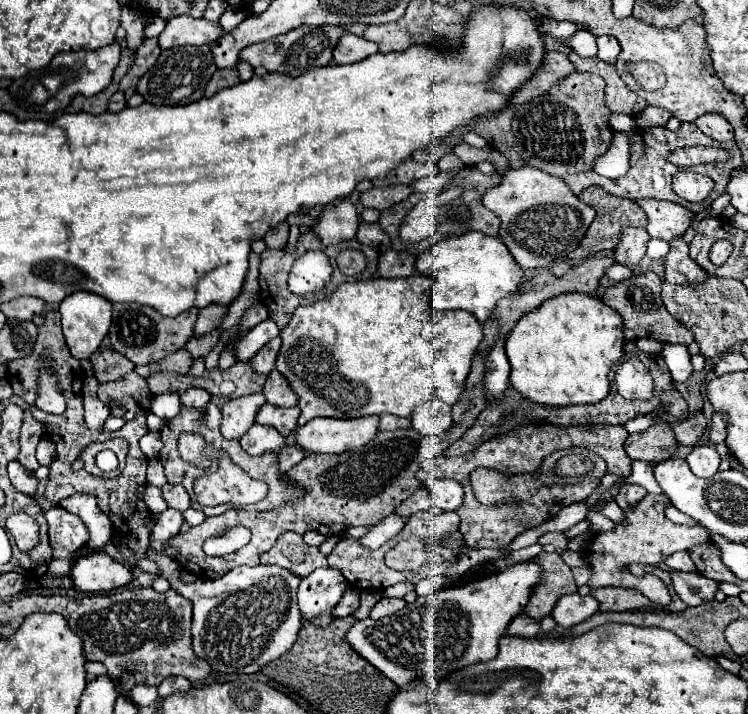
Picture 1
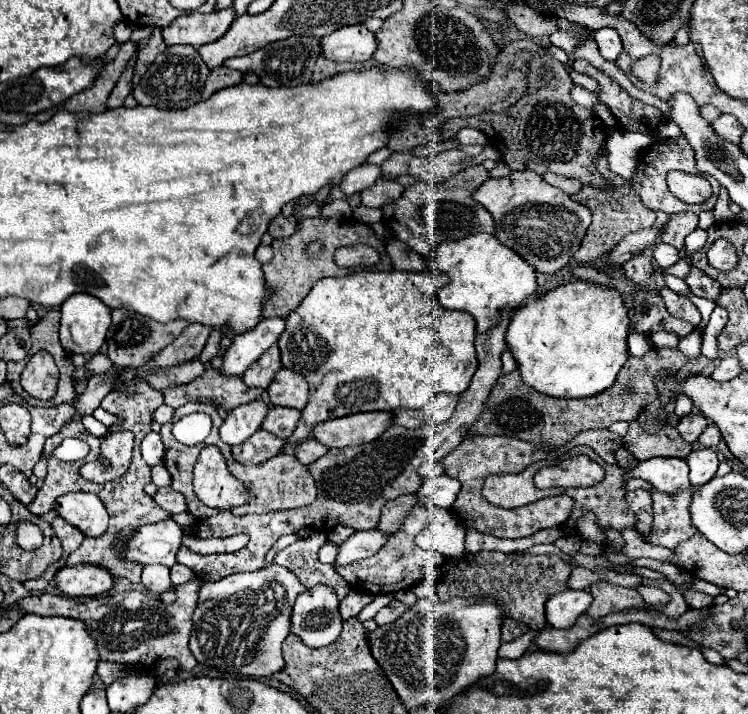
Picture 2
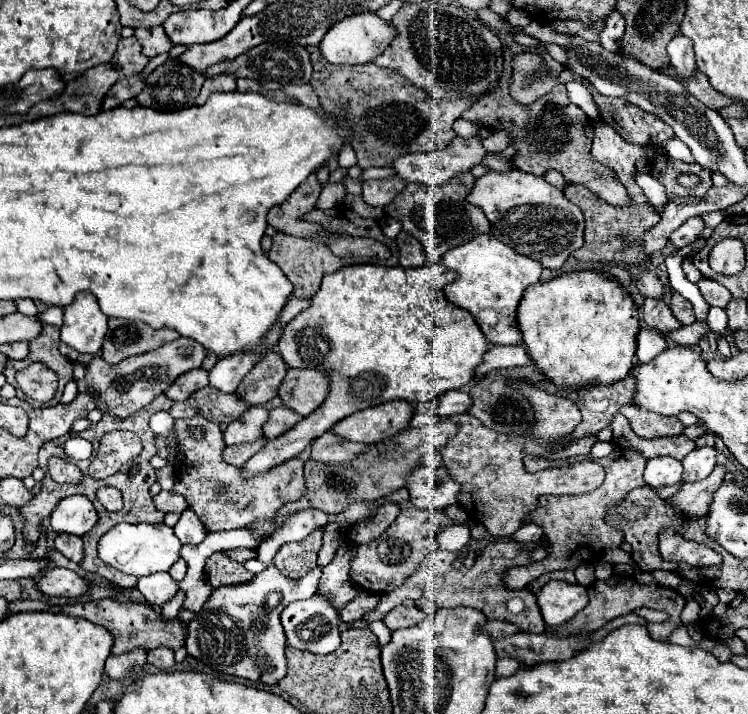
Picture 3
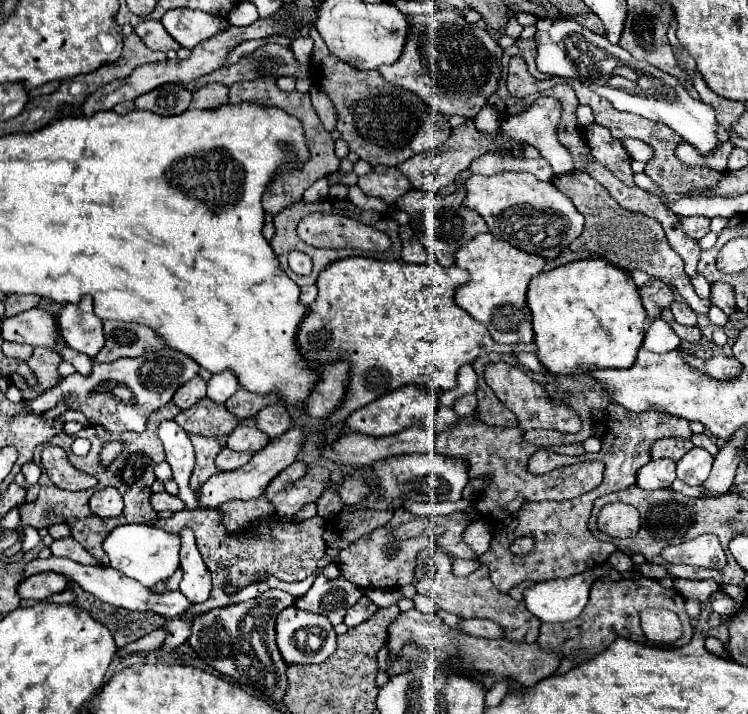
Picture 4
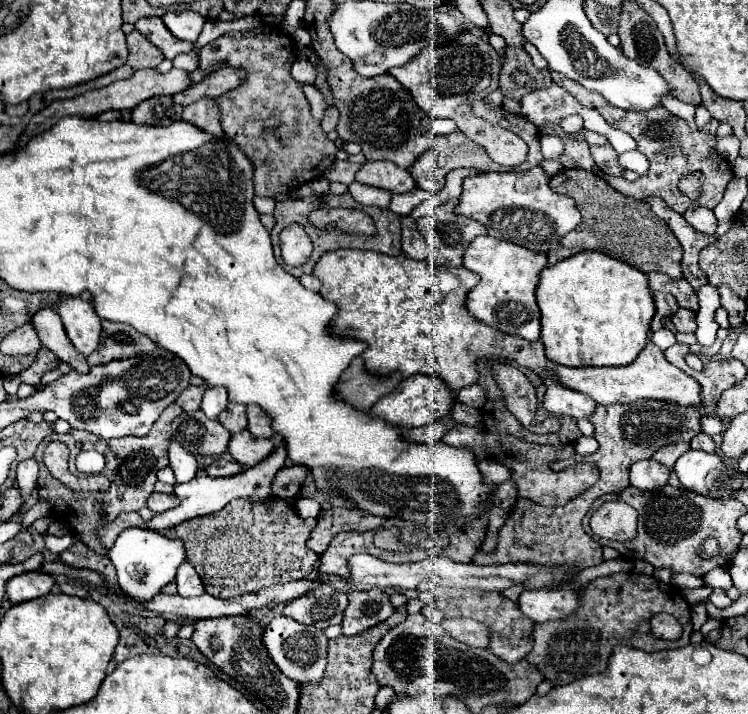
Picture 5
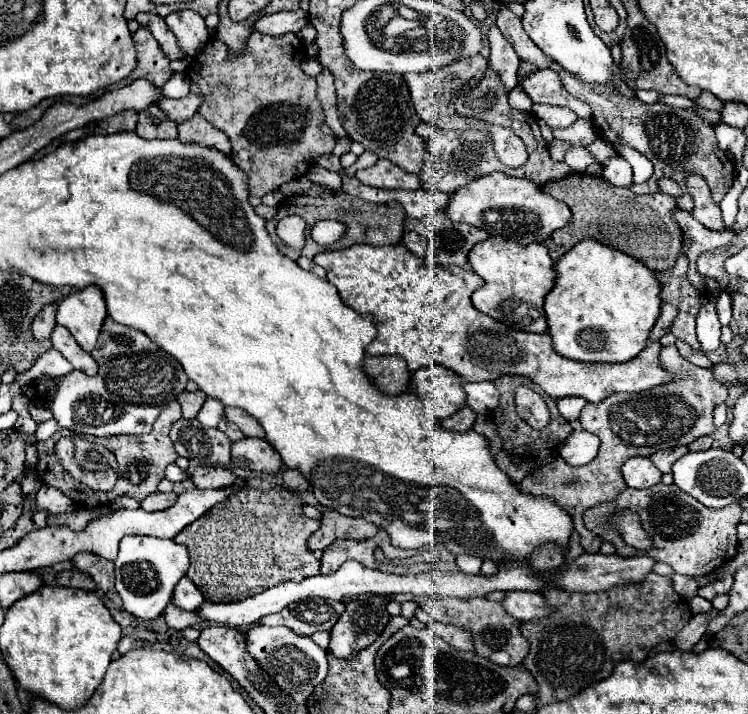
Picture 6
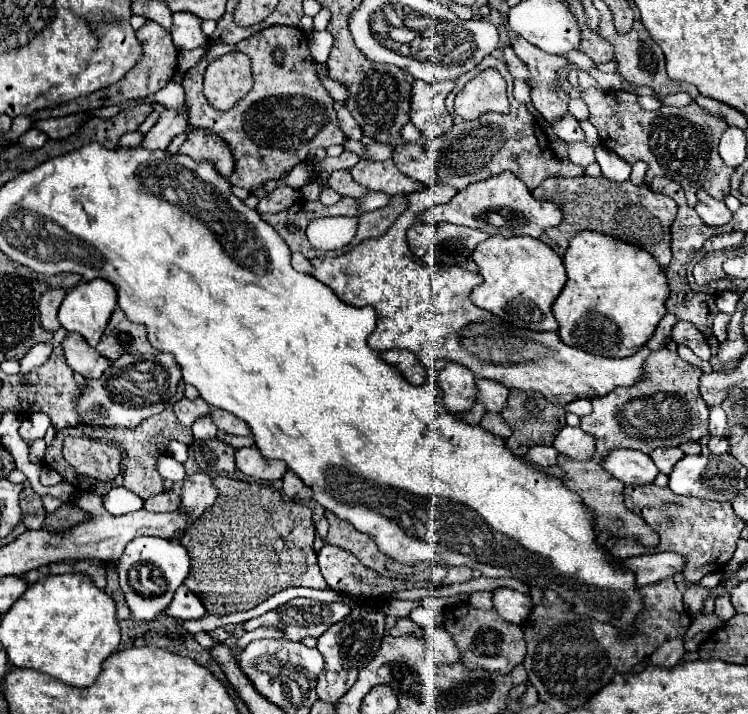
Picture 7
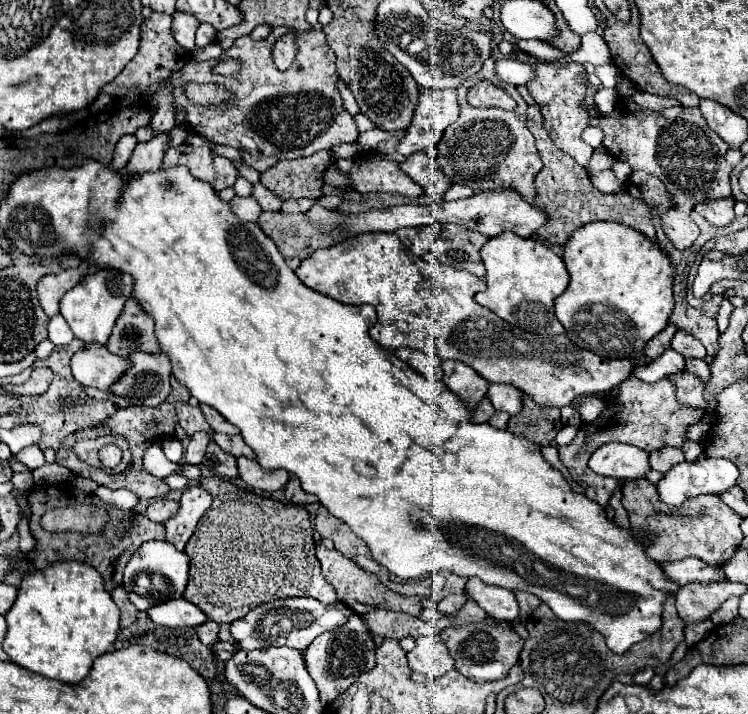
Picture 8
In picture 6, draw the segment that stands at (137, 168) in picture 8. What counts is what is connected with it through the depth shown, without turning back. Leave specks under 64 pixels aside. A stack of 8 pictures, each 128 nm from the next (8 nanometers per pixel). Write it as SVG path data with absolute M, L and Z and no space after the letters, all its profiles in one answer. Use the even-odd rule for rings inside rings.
M190 92L188 96L176 98L176 100L172 100L172 98L162 98L162 100L158 100L158 104L160 104L160 108L168 114L170 120L174 120L174 122L180 124L180 122L188 120L188 118L200 108L202 98L204 98L204 96L196 96L196 94Z

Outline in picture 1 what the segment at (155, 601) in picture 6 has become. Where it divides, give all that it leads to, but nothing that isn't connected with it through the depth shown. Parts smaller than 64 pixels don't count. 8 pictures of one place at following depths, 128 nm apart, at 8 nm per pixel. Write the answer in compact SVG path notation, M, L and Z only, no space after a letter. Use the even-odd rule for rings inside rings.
M166 508L162 514L156 516L156 526L154 526L154 532L152 532L152 548L156 552L160 552L166 542L178 534L180 526L182 526L184 518L182 518L182 512L176 512L174 508Z

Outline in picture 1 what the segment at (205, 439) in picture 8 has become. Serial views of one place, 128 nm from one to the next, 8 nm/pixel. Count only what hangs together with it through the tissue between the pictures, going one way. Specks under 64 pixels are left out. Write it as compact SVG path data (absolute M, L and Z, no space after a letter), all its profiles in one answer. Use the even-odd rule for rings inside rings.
M264 320L258 326L254 326L250 332L244 334L244 338L238 342L236 358L238 360L250 360L266 342L270 342L274 336L278 336L280 330L274 320Z

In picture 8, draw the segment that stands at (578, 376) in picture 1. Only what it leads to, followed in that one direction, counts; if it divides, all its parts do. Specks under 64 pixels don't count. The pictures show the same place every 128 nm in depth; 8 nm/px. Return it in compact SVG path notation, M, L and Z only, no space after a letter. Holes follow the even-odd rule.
M592 222L578 228L564 246L564 264L570 272L570 284L554 300L556 318L562 322L566 336L580 348L604 358L634 358L644 350L650 338L664 330L674 308L672 298L672 264L668 256L640 232L616 222Z

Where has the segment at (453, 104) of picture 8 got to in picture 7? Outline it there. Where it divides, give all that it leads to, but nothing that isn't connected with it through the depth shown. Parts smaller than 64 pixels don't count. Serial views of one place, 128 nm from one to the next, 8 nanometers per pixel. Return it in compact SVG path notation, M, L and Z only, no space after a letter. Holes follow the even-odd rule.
M414 80L412 84L410 120L416 128L422 130L428 140L452 128L452 116L444 106L444 100L452 92L452 88L452 80L438 84L424 84L422 80ZM378 142L366 144L366 146L364 146L364 152L366 152L366 158L364 158L364 160L370 160L370 162L374 162L374 160L386 160L386 158L390 158L390 154L392 154L392 150L390 150L388 146L378 144Z

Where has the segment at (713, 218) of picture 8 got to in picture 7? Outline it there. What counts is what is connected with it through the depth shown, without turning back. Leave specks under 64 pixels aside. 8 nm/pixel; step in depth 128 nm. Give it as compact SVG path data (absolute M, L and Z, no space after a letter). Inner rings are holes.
M700 188L698 192L698 204L696 204L696 212L702 218L702 222L706 226L718 228L724 226L726 222L730 222L732 214L726 208L726 204L722 200L716 200L712 196L708 196L708 192L704 192L704 188Z

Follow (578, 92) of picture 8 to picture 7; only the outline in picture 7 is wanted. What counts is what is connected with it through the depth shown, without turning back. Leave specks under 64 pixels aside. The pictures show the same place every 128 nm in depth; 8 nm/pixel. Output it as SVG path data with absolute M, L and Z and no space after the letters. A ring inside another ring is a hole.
M514 36L510 42L516 56L528 66L530 70L530 84L532 84L532 104L534 108L550 122L568 112L568 100L570 96L562 90L554 92L554 82L560 84L560 70L568 64L566 58L548 54L526 40L520 40L520 36ZM570 142L570 160L582 168L594 162L594 148L586 146L584 142Z

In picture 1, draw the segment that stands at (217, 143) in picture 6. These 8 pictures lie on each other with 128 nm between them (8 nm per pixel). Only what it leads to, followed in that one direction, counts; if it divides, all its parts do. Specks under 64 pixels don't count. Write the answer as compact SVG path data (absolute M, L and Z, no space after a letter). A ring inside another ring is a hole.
M226 68L226 70L216 70L212 80L208 82L208 88L206 88L206 96L214 96L216 92L220 92L222 88L230 88L230 86L236 86L240 82L238 78L238 72L236 68Z

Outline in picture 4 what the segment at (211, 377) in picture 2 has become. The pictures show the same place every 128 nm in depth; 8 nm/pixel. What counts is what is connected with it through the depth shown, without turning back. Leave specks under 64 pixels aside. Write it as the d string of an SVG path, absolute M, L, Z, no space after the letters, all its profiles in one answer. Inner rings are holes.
M198 400L192 408L182 410L174 418L188 434L202 436L222 436L230 434L238 420L232 420L232 414L224 408L224 404L212 404L210 400Z

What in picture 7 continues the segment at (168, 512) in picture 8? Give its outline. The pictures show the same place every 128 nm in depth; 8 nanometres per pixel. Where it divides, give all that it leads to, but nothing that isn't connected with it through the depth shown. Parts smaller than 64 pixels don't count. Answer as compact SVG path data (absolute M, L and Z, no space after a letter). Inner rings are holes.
M162 492L144 500L144 510L148 512L174 512L180 508L180 496L170 492Z

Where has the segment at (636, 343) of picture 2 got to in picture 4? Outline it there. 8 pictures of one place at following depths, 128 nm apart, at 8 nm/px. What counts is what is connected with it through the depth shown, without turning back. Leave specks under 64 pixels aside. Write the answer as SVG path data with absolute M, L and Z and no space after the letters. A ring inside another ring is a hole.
M654 320L646 328L642 348L650 352L672 352L678 348L678 336L664 320Z

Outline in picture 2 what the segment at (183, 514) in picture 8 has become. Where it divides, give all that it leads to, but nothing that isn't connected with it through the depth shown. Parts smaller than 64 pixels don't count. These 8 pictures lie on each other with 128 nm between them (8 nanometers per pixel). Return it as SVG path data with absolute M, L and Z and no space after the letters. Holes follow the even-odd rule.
M258 430L246 442L232 446L232 454L242 464L260 464L284 450L284 440L272 436L270 432Z

